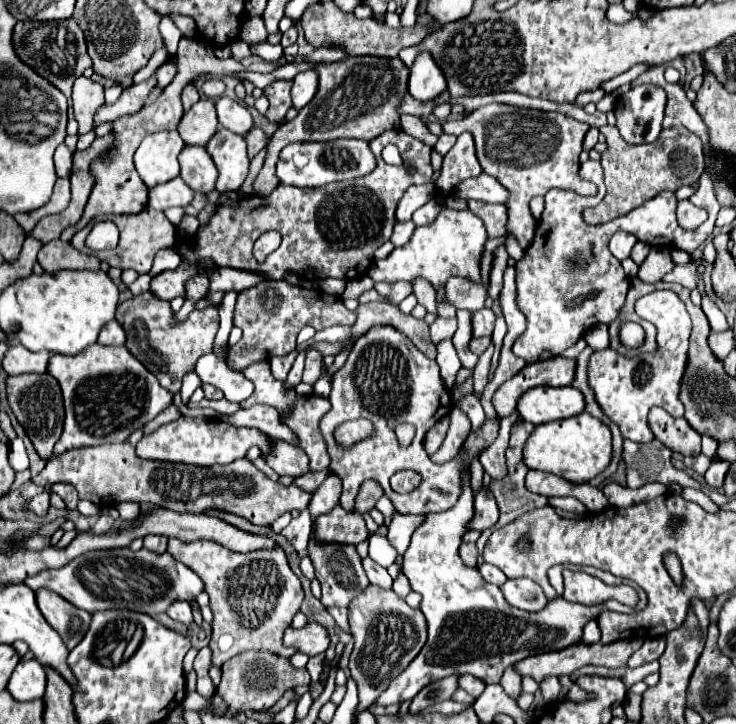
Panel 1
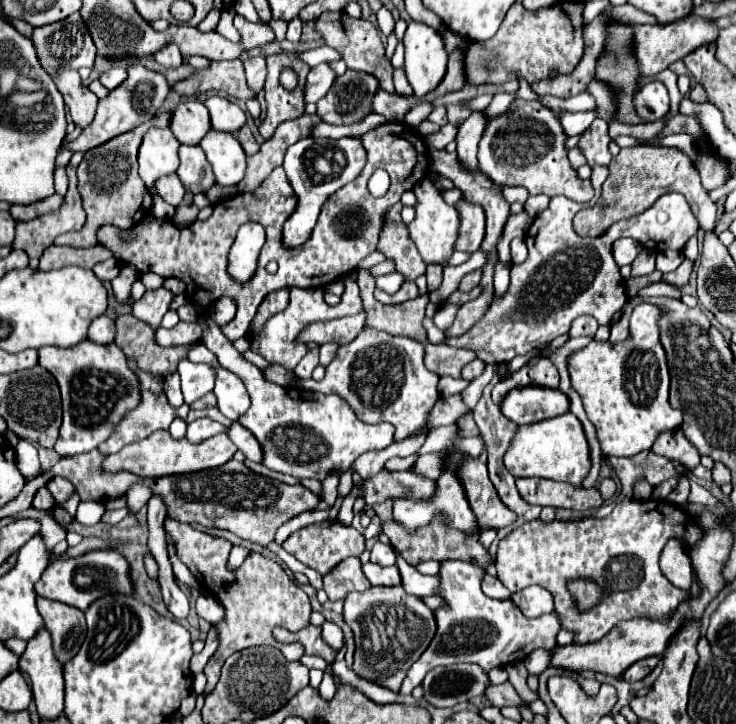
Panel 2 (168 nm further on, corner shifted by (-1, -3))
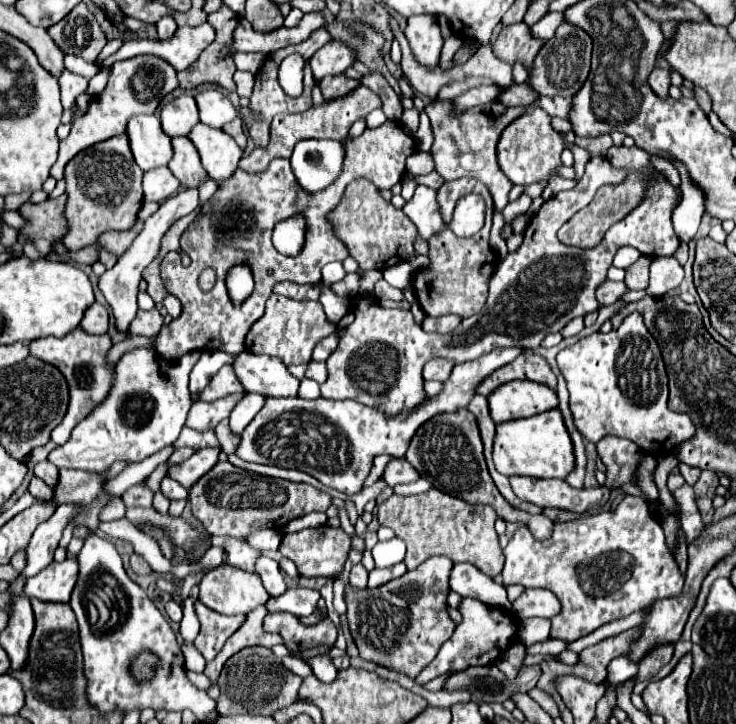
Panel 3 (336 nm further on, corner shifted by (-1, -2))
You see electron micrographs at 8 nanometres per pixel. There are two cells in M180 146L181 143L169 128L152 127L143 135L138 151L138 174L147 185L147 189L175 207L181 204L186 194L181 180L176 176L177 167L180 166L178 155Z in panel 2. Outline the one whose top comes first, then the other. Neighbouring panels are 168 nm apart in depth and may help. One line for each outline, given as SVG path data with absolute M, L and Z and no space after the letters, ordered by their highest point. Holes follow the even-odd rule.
M152 127L143 135L138 151L138 174L149 191L154 191L153 183L159 178L176 173L180 166L180 146L169 128Z
M176 173L159 178L153 183L153 186L153 195L160 196L167 204L175 207L181 204L186 194L185 188Z

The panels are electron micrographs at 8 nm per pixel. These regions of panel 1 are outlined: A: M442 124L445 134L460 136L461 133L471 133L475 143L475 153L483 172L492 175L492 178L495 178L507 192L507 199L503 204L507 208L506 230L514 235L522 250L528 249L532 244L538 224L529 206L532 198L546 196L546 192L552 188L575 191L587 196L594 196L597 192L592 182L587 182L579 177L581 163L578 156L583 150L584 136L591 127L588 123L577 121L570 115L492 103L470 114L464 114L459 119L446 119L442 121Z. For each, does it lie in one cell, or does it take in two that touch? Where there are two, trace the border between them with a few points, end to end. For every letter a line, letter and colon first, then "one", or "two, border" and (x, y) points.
A: one

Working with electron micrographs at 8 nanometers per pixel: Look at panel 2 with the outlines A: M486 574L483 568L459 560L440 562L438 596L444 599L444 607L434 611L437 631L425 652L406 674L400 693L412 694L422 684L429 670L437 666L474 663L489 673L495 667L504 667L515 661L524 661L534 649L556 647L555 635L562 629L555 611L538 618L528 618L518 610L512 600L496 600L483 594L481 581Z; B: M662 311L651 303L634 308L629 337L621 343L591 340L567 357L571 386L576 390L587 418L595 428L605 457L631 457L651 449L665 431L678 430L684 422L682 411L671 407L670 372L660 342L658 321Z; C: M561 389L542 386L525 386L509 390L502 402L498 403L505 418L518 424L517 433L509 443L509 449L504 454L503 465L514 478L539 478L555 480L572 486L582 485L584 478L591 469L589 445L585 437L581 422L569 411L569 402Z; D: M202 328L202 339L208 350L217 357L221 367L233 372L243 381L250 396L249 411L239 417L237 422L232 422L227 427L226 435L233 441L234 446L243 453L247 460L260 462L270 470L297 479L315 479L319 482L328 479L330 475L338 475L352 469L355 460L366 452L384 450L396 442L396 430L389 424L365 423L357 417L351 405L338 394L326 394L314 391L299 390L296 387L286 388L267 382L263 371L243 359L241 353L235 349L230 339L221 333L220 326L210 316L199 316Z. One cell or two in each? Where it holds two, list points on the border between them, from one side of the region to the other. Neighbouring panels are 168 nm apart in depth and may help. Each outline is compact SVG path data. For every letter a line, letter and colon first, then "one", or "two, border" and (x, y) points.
A: one
B: one
C: two, border (568, 411), (544, 420), (518, 426)
D: two, border (238, 420), (260, 446), (262, 452), (260, 462)

